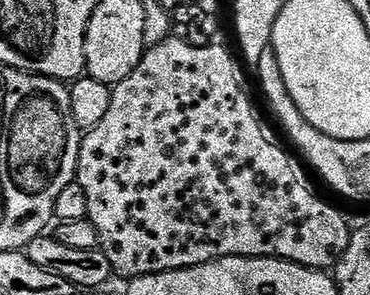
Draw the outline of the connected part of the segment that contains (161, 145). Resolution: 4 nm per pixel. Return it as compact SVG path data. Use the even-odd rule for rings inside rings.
M171 38L147 48L140 58L140 66L136 66L136 70L132 70L132 74L128 74L124 82L113 85L112 103L108 105L108 114L104 114L100 126L89 129L82 137L76 182L84 190L84 198L88 198L86 219L92 222L92 226L96 226L98 247L102 249L108 262L112 262L115 277L133 278L151 276L157 272L175 272L181 268L195 268L213 260L223 260L226 256L270 256L274 260L290 260L305 268L330 270L342 257L344 250L348 250L351 225L346 225L345 218L328 201L321 200L314 193L314 188L306 177L307 169L303 161L293 151L285 152L276 141L270 140L245 86L242 85L243 65L237 60L238 65L233 54L228 49L221 48L220 44L215 42L196 46L185 38Z

